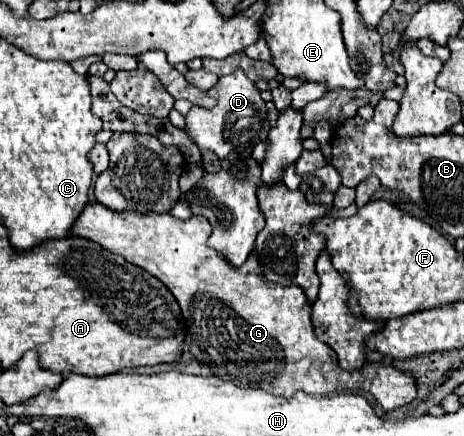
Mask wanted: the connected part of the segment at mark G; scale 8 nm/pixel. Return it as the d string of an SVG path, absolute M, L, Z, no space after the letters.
M88 203L84 211L78 215L78 219L74 221L70 231L76 237L84 237L94 243L100 243L106 251L122 255L126 261L158 277L172 291L178 305L182 307L184 319L188 321L190 331L186 337L186 349L200 363L208 365L216 377L222 377L224 381L230 381L238 387L264 389L280 397L292 397L298 389L308 395L330 395L354 387L364 391L372 391L376 387L376 399L386 411L408 405L416 397L414 375L404 373L392 365L370 363L364 365L362 369L344 371L338 365L336 353L328 345L316 339L310 321L310 303L304 291L296 285L284 287L268 281L254 253L248 257L248 261L242 267L232 267L222 253L216 253L206 245L208 237L212 235L212 227L202 215L192 215L190 219L182 221L172 217L170 213L162 213L162 215L160 213L142 215L136 211L116 213L100 203Z

